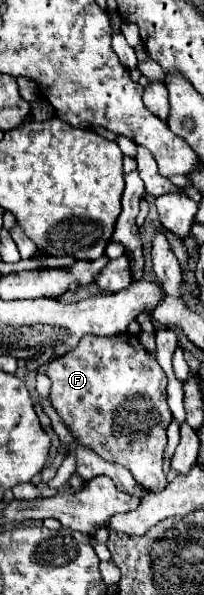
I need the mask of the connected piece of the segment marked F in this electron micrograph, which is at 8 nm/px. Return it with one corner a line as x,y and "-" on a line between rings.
120,333
112,337
82,337
76,349
48,363
48,377
52,381
52,407
56,409
68,431
74,435
78,445
92,449
106,461
124,465
136,477
136,481
140,481
140,485
144,485
152,493
158,493
160,489
164,489
164,485
168,485
162,467
166,429
172,421
172,413
166,403
166,373
158,365
156,355
148,353
136,335

